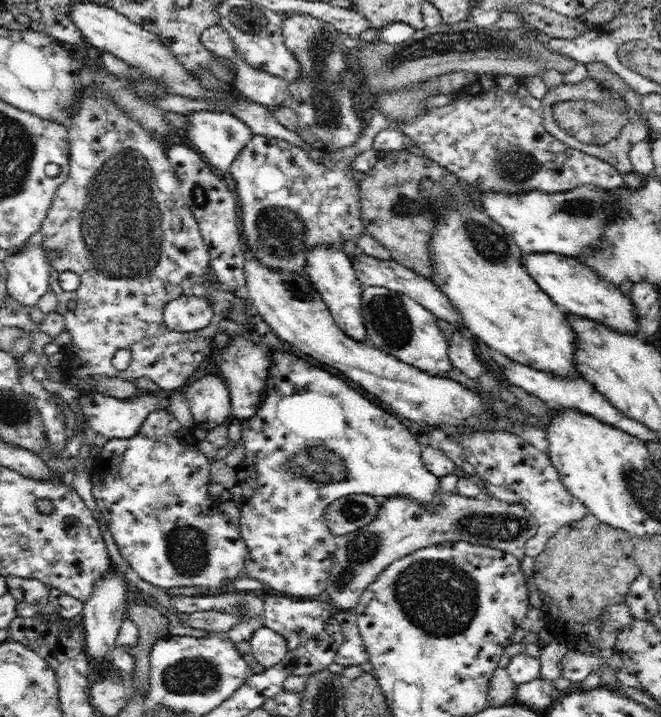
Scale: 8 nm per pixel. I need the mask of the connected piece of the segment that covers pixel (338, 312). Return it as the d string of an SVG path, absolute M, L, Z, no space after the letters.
M321 245L306 254L305 270L309 275L310 282L314 284L318 293L325 300L340 330L356 341L364 341L366 327L362 320L362 303L360 303L363 286L353 270L352 260L346 256L342 249L338 249L334 245Z

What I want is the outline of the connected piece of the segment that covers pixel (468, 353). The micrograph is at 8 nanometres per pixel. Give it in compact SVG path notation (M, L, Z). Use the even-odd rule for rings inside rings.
M458 328L449 340L448 355L452 366L459 368L468 378L477 379L480 375L480 356L473 343L460 333Z

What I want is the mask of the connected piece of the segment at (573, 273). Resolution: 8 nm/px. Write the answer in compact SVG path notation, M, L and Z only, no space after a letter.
M555 253L523 254L522 265L538 286L556 303L558 309L603 324L620 334L642 337L642 333L638 331L638 317L634 313L630 293L624 294L618 286L609 284L600 274L594 273L594 270L576 261L574 257Z

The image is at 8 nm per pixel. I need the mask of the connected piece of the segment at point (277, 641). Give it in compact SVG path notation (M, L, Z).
M266 626L260 627L251 636L249 642L251 644L251 662L259 662L266 669L280 662L287 653L286 639Z

